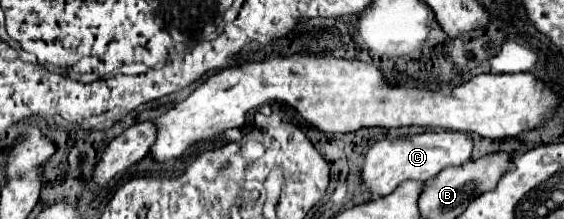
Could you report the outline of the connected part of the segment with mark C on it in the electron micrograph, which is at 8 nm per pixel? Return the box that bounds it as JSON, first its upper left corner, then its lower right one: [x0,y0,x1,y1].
[362,131,474,197]

